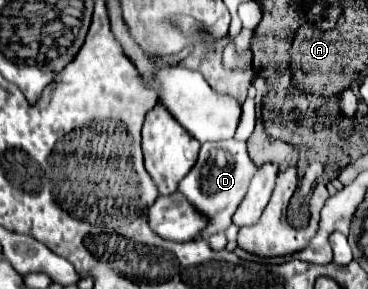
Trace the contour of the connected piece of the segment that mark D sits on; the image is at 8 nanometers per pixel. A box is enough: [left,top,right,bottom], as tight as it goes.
[177,139,257,239]

